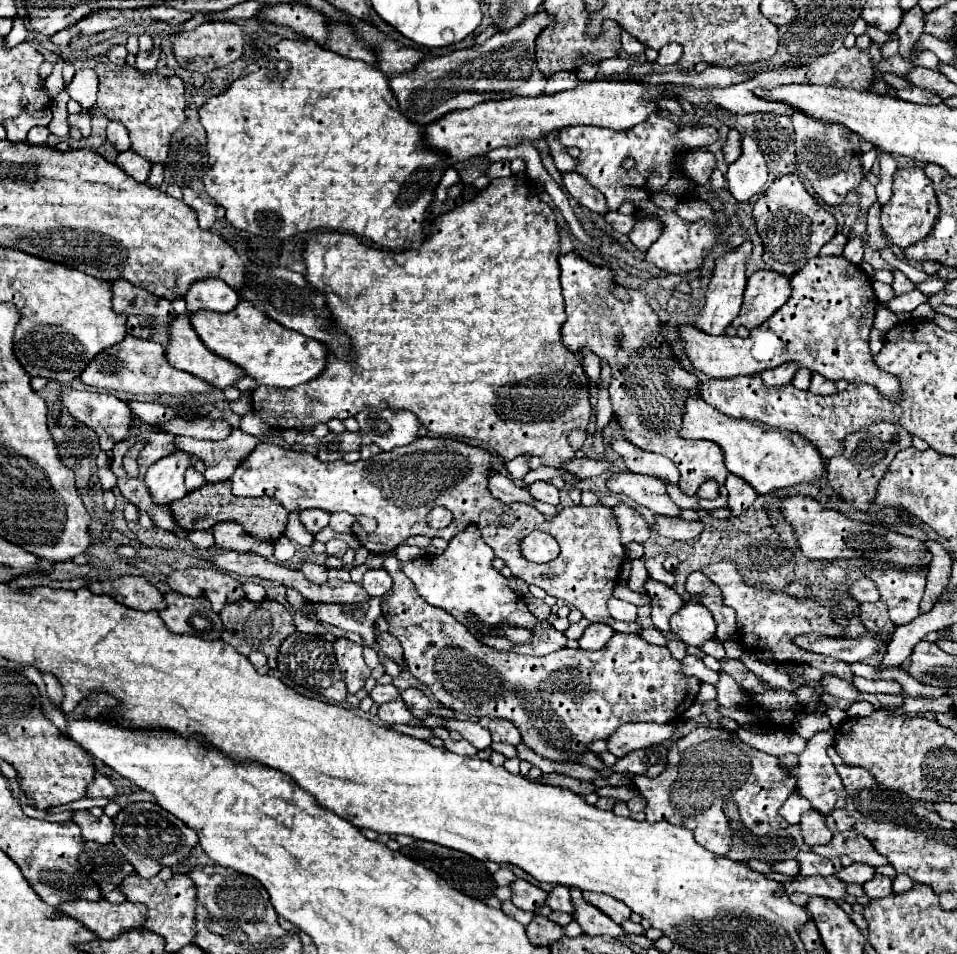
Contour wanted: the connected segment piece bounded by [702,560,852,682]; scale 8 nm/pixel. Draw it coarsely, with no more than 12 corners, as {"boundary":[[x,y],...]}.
{"boundary":[[728,560],[702,570],[736,610],[742,642],[852,682],[846,662],[800,650],[804,632],[842,636],[814,600],[750,588]]}

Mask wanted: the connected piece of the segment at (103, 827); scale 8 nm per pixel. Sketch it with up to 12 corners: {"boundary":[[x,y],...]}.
{"boundary":[[74,812],[84,840],[112,842],[114,822],[106,814]]}

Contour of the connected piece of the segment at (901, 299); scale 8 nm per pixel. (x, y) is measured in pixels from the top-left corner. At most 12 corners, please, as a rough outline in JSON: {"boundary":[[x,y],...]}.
{"boundary":[[913,290],[892,298],[884,306],[896,314],[912,312],[928,300]]}

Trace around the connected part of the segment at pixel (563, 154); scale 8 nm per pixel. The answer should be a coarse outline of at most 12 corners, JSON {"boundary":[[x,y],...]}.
{"boundary":[[548,134],[550,156],[560,172],[572,172],[576,160],[556,140]]}

